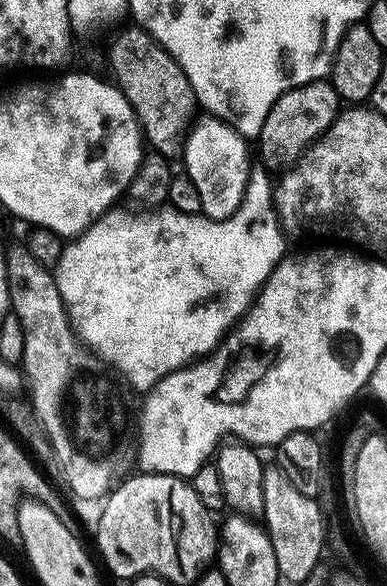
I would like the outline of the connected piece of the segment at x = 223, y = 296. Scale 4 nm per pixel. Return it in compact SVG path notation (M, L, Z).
M256 162L251 165L248 175L248 184L245 186L244 197L235 213L225 220L211 220L203 214L184 213L171 206L153 207L151 210L138 210L140 212L116 212L109 210L96 221L93 234L81 234L67 245L66 252L72 256L72 300L67 305L68 319L80 341L89 352L95 354L105 365L117 368L123 379L133 389L144 388L151 390L163 376L177 372L197 358L203 358L224 339L226 333L239 321L240 317L248 311L260 287L266 282L268 275L276 269L285 255L285 233L280 227L280 219L276 217L276 202L274 199L274 180L268 177L269 169L263 163Z

